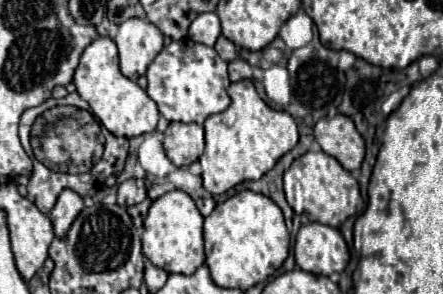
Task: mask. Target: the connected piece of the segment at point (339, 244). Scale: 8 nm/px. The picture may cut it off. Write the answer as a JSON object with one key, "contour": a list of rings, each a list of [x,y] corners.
{"contour":[[[317,222],[301,226],[293,254],[301,270],[323,276],[343,272],[349,262],[349,250],[341,232]]]}

